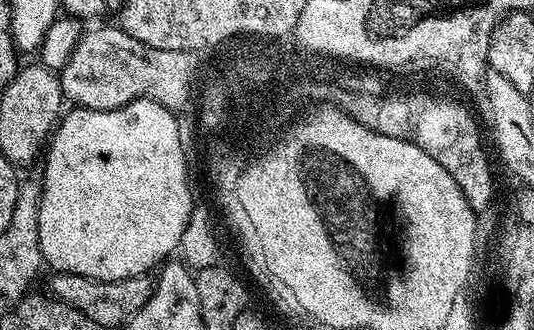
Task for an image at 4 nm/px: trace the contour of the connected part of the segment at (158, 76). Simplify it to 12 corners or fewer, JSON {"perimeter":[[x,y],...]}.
{"perimeter":[[121,26],[79,38],[60,68],[71,105],[151,100],[178,114],[192,52],[144,46]]}

